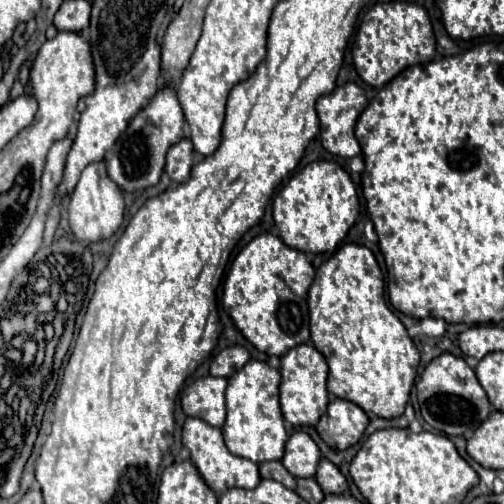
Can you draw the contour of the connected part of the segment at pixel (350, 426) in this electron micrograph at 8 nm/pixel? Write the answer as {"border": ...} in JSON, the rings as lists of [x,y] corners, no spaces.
{"border":[[[332,400],[316,430],[332,448],[350,448],[358,444],[368,426],[368,414],[354,402]]]}

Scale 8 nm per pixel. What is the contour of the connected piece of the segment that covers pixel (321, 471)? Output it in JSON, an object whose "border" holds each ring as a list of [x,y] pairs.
{"border":[[[322,458],[320,464],[318,464],[316,480],[322,486],[324,494],[344,494],[344,492],[348,492],[348,482],[346,482],[344,474],[338,470],[338,466],[334,466],[326,458]]]}

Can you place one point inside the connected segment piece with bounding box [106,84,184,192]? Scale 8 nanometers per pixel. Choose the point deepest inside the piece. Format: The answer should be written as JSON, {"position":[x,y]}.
{"position":[139,154]}

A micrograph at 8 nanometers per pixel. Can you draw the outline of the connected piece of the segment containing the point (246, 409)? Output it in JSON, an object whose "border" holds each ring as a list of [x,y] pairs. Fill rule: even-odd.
{"border":[[[250,360],[242,370],[228,378],[226,388],[228,414],[222,432],[224,442],[232,454],[248,458],[258,464],[268,460],[282,460],[288,434],[284,428],[284,416],[278,402],[278,386],[280,372],[260,360]]]}

